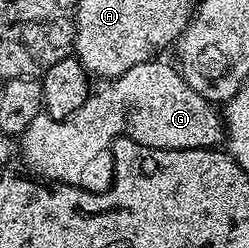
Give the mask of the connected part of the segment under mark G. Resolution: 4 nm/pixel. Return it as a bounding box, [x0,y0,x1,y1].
[18,60,226,194]

